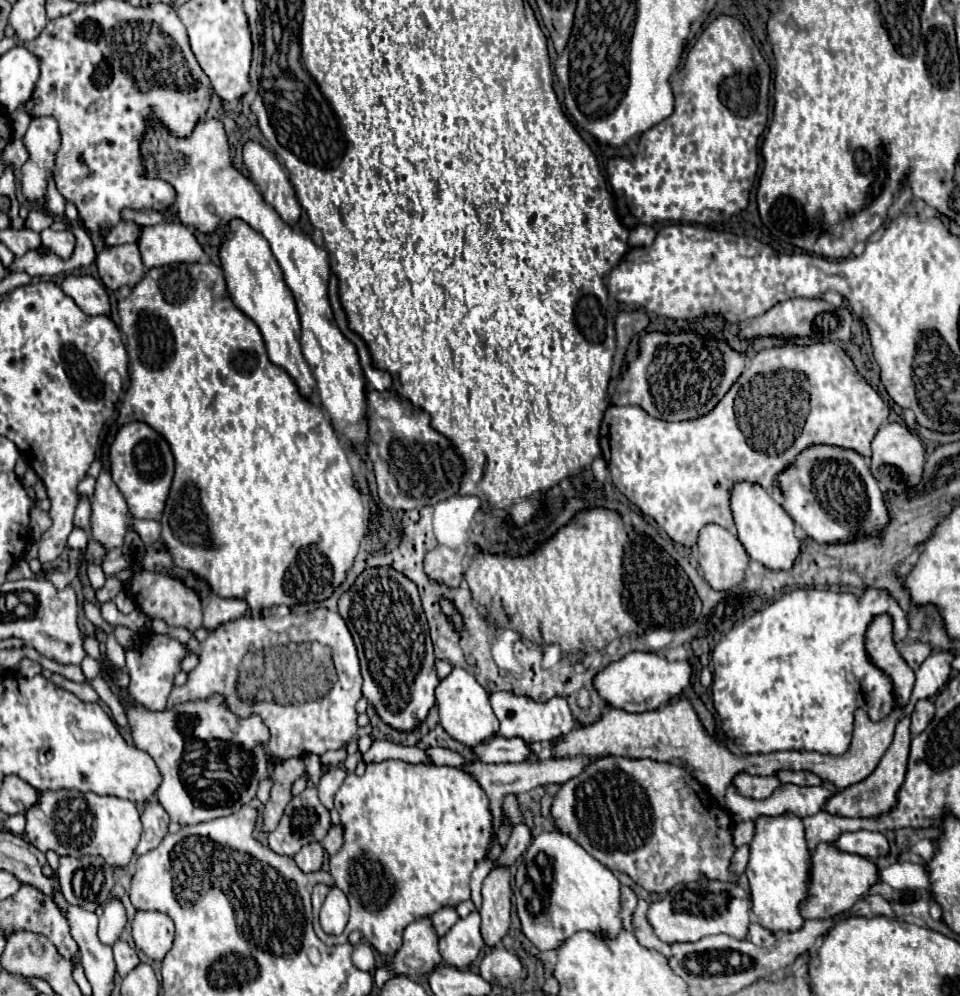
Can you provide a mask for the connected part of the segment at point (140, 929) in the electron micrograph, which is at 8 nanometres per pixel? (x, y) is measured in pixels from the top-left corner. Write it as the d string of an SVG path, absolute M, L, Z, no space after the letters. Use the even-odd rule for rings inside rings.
M136 911L132 921L132 937L136 947L150 959L162 961L174 941L174 923L168 915L156 911Z

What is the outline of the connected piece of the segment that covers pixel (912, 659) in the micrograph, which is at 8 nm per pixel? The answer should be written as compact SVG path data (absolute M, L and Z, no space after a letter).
M914 643L914 645L906 645L900 649L900 655L904 657L904 661L916 671L924 659L928 659L930 655L930 643Z

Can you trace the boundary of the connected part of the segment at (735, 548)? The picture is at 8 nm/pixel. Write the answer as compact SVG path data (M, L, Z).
M706 525L698 537L700 569L712 589L724 591L740 585L750 557L738 537L720 525Z

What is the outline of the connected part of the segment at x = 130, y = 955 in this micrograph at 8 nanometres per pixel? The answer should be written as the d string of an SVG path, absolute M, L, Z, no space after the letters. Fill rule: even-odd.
M118 939L112 945L112 951L114 951L114 961L116 961L116 967L118 967L118 975L120 977L126 977L140 963L136 951L126 941L122 941L122 939Z

